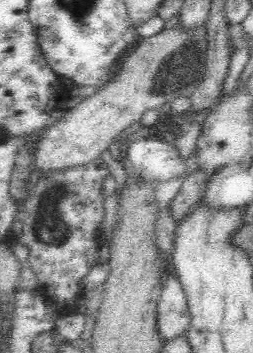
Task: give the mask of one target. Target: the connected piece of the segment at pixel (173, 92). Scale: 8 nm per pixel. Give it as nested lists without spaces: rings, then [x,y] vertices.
[[[206,22],[195,27],[174,26],[166,28],[148,37],[138,39],[136,48],[122,60],[118,74],[111,78],[96,94],[83,97],[80,104],[73,108],[67,108],[60,119],[44,129],[38,140],[36,156],[32,162],[33,170],[39,172],[46,169],[63,169],[72,165],[87,163],[100,157],[100,154],[108,149],[112,140],[120,136],[121,132],[140,120],[144,112],[148,110],[160,110],[160,106],[181,98],[189,97],[194,89],[201,83],[206,72],[206,59],[209,52],[208,39],[206,39]]]

